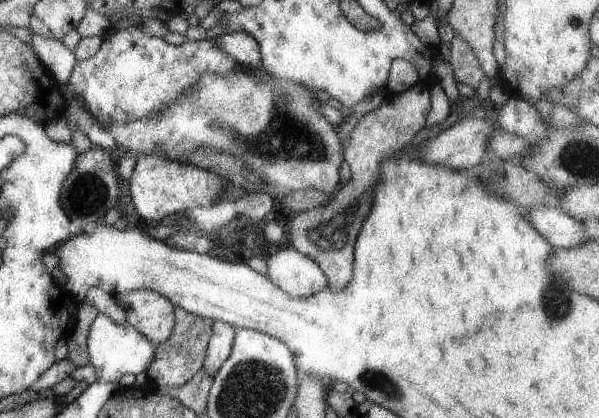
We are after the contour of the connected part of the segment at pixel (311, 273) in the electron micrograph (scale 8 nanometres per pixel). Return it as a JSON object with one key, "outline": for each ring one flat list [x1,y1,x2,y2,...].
{"outline":[[287,246,266,258,266,263,268,280,292,297,313,296,328,287,318,264]]}

